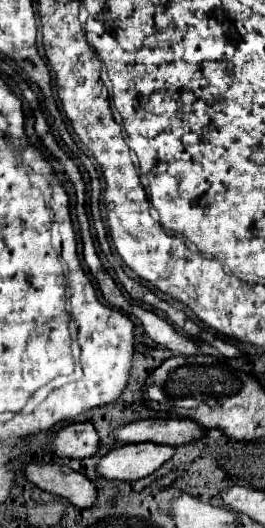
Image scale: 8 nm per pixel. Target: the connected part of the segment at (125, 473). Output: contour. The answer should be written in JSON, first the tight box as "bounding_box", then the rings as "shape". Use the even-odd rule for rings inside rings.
{"bounding_box":[97,443,171,481],"shape":[[[137,443],[115,447],[107,455],[101,457],[97,465],[97,473],[111,481],[135,481],[151,475],[159,469],[167,459],[171,459],[171,445],[157,443]]]}

